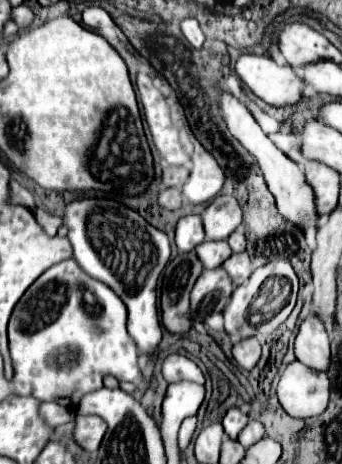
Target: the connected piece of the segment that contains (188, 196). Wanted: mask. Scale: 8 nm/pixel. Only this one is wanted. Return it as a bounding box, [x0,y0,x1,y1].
[181,141,225,205]

